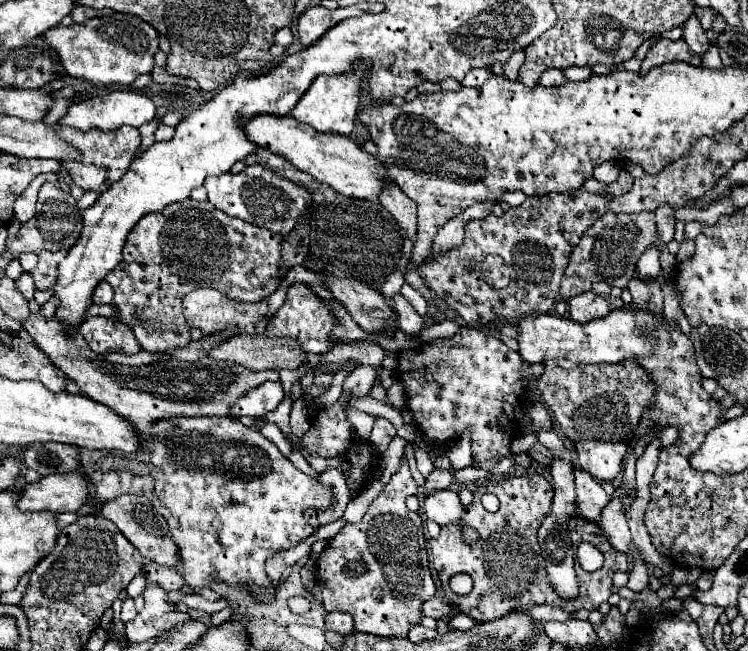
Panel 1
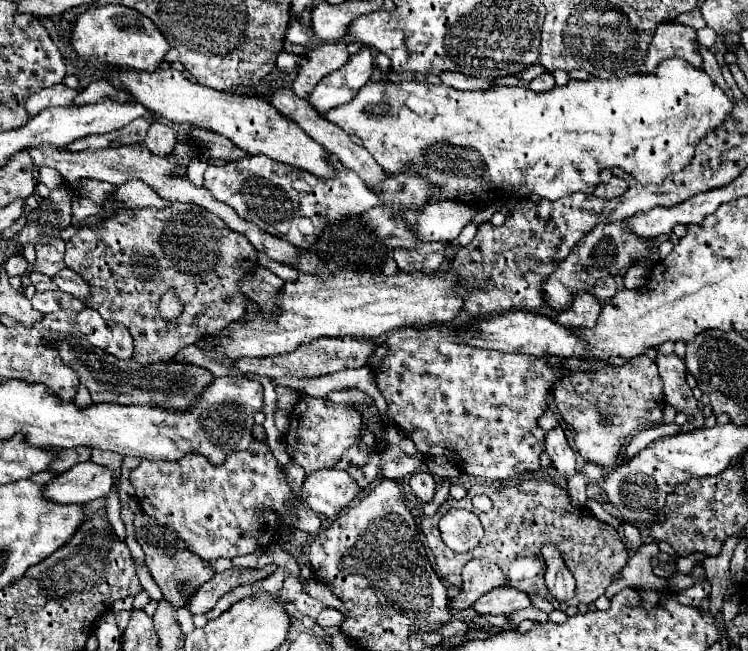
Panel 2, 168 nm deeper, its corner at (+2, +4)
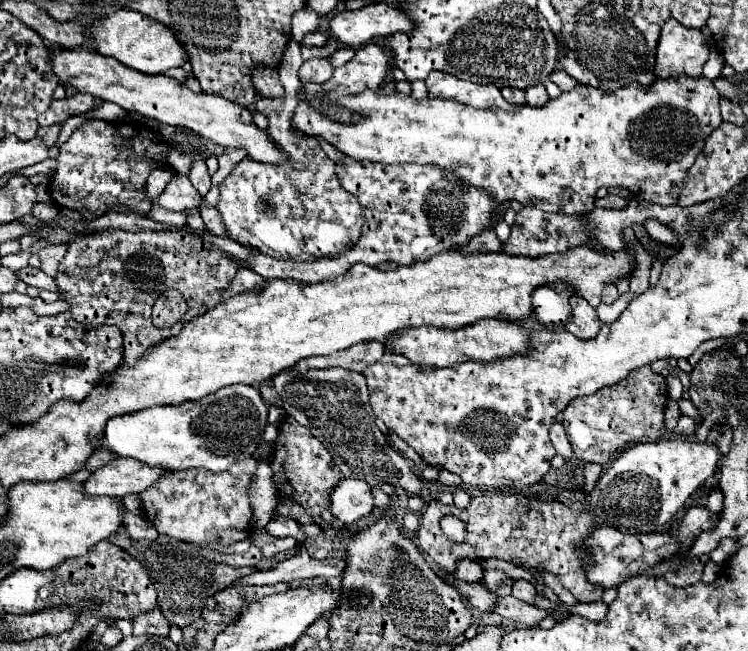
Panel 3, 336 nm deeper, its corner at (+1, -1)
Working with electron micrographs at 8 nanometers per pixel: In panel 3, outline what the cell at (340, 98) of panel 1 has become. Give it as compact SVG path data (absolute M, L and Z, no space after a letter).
M370 43L366 47L360 47L352 61L334 69L332 78L322 87L328 91L328 89L342 86L350 89L352 93L358 93L364 89L378 89L386 79L386 71L388 71L386 51L380 45Z

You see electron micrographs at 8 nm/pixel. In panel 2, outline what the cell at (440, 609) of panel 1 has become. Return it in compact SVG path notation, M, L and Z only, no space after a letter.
M469 560L462 571L463 591L449 600L449 612L451 616L457 616L465 608L471 608L477 598L487 594L493 588L499 588L507 584L507 578L503 572L489 560Z

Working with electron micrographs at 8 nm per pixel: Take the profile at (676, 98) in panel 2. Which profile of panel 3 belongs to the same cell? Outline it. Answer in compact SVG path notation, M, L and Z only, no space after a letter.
M658 77L650 87L628 85L614 93L576 85L572 91L550 99L544 107L522 105L514 113L504 113L502 109L472 109L440 97L416 101L396 91L378 93L366 89L362 93L346 93L346 89L330 89L330 93L326 93L322 85L302 83L298 107L292 115L292 129L328 141L354 161L438 165L456 173L468 185L486 189L498 203L518 201L524 207L530 203L542 211L564 215L590 213L598 187L624 187L642 201L678 205L686 171L720 123L720 97L706 77Z

